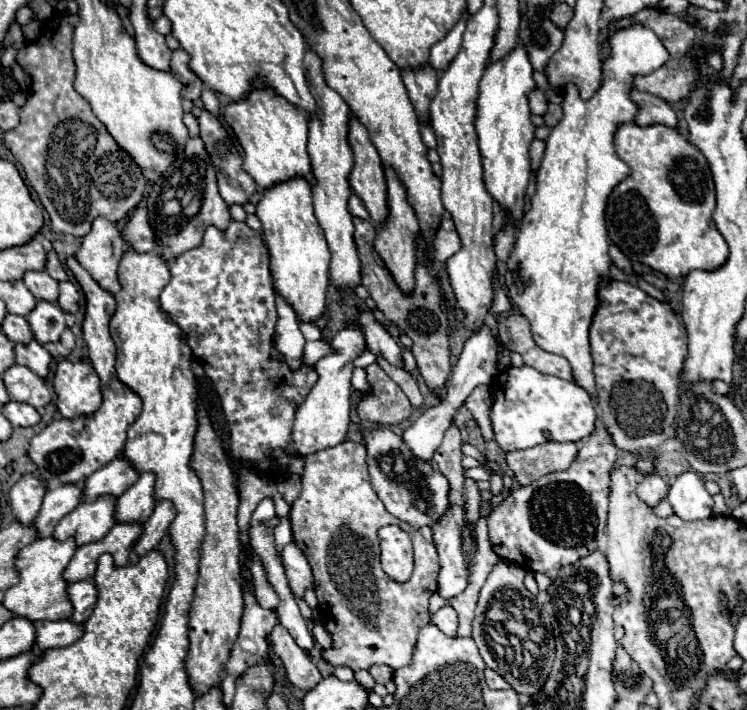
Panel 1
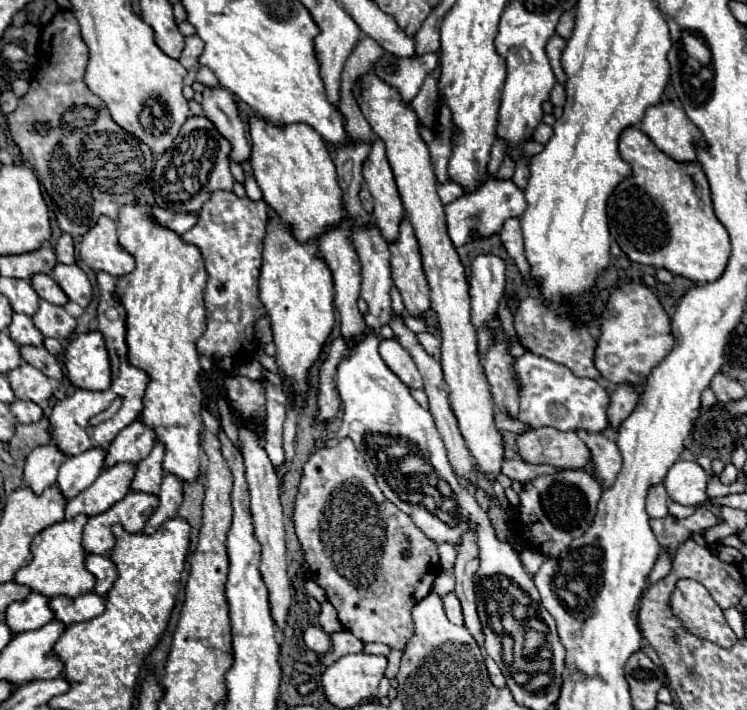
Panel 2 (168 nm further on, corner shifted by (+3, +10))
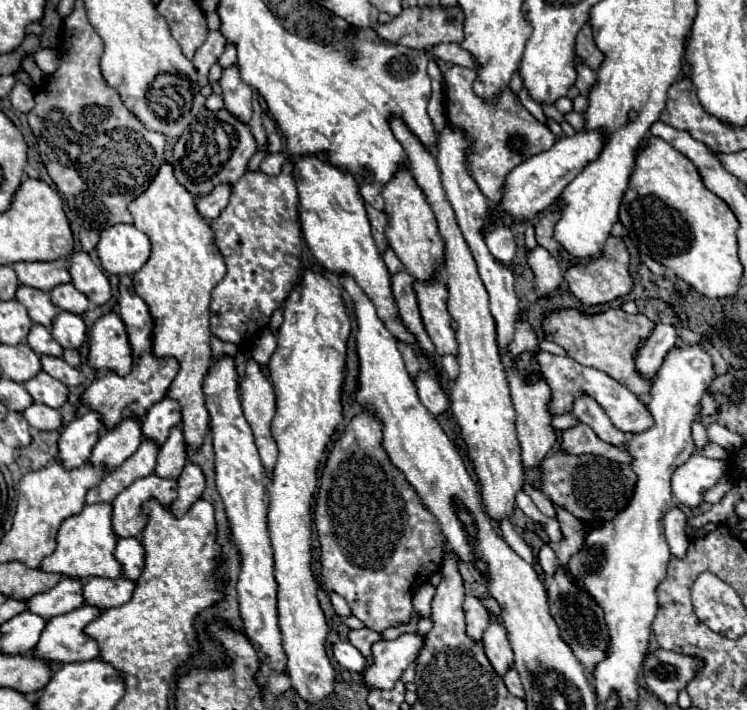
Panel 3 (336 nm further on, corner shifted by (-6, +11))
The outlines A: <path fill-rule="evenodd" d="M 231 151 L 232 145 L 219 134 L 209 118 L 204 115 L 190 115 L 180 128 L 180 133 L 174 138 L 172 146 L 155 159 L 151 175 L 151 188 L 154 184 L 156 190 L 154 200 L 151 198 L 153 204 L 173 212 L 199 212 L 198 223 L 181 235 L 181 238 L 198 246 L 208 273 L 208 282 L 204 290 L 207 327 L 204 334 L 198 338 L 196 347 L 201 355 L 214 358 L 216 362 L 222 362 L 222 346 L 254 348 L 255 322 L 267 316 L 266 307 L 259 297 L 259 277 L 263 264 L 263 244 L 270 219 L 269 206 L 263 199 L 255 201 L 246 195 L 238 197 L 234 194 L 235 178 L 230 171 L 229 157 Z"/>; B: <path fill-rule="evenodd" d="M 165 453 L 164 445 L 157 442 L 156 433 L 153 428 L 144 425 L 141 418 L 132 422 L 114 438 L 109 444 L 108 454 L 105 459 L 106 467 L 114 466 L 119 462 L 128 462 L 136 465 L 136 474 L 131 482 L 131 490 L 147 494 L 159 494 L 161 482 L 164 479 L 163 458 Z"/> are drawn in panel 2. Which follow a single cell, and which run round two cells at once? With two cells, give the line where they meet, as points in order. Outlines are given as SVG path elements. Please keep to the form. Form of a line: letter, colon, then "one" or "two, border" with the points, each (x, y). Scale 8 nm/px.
A: two, border (232, 191), (217, 189), (205, 201), (199, 211)
B: two, border (156, 440), (151, 450), (135, 464)

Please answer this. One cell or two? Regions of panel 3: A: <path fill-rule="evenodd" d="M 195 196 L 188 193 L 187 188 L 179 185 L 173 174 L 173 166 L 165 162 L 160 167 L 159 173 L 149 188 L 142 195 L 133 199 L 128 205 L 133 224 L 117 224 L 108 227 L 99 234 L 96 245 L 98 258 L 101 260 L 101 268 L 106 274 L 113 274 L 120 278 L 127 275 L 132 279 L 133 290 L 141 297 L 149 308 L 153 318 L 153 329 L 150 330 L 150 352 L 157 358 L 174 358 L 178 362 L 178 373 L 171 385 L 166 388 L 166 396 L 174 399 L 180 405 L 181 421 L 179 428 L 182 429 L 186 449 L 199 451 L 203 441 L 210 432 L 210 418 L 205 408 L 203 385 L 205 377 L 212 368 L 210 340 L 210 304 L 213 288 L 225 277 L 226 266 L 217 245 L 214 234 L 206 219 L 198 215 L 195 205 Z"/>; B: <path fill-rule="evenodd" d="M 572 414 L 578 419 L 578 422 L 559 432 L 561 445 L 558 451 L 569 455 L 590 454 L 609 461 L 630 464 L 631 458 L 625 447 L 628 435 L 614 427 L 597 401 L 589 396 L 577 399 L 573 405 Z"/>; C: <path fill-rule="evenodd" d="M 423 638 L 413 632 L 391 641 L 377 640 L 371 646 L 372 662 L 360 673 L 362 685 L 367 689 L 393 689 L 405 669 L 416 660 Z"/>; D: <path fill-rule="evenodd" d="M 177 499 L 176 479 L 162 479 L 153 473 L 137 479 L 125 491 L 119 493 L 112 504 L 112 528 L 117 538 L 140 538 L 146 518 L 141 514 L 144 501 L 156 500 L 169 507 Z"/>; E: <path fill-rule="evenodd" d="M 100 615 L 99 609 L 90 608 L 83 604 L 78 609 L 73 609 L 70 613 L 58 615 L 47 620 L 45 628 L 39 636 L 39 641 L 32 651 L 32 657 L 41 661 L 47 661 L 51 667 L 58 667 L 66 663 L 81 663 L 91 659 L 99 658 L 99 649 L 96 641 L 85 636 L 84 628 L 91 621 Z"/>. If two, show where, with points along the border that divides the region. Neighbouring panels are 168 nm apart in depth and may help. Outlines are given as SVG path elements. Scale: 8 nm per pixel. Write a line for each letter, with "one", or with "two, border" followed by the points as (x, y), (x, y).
A: two, border (131, 224), (147, 237), (150, 243), (150, 253), (146, 261), (130, 276)
B: two, border (578, 422), (586, 424), (606, 443), (617, 447), (624, 447)
C: one
D: one
E: one

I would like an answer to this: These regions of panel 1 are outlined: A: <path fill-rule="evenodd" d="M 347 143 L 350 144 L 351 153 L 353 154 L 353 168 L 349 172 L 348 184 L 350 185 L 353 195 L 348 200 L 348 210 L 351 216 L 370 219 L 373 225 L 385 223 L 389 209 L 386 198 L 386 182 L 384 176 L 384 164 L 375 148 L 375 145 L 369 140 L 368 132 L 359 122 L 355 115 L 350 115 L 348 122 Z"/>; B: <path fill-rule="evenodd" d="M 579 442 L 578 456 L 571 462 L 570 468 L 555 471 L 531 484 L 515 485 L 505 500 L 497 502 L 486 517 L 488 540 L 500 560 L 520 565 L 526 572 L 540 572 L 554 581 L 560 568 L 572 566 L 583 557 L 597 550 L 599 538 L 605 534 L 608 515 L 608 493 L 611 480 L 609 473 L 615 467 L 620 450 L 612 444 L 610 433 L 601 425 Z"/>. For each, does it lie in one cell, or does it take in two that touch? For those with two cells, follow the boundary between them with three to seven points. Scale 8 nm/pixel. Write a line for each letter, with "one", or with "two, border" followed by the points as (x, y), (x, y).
A: two, border (353, 193), (362, 201), (370, 218)
B: one

